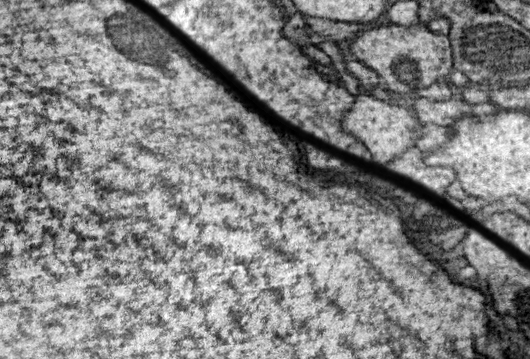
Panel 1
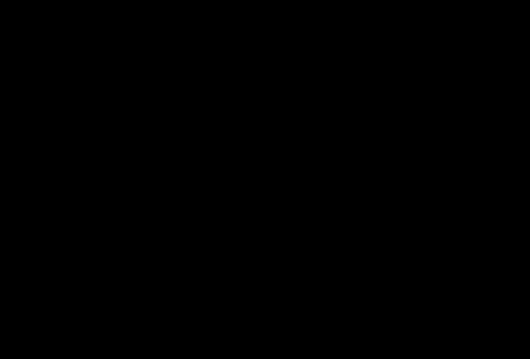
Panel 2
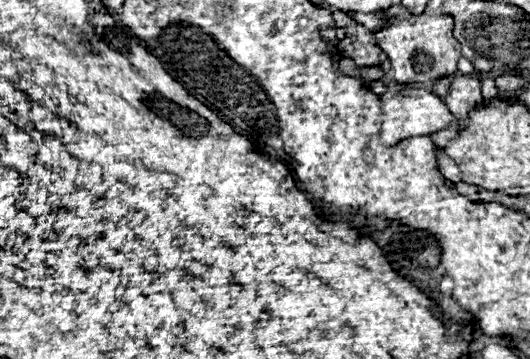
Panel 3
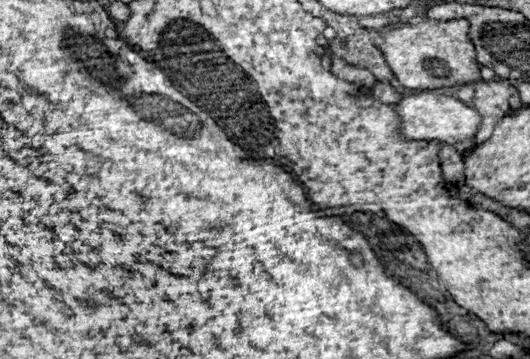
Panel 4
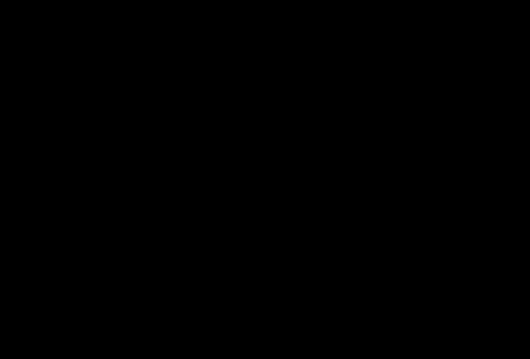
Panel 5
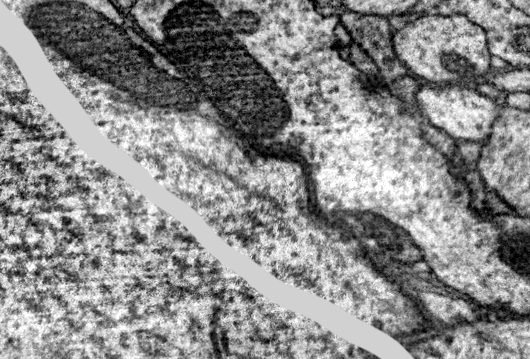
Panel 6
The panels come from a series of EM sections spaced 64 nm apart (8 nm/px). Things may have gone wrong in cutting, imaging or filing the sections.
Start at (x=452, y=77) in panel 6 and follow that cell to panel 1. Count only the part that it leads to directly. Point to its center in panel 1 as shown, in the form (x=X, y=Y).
(x=408, y=58)

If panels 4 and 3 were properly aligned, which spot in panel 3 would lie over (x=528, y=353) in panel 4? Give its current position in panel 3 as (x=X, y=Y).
(x=517, y=353)

